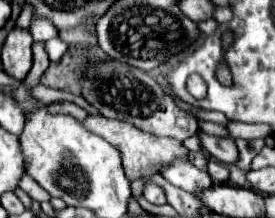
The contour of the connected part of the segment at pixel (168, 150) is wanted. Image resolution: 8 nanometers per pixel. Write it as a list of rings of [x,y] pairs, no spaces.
[[[90,114],[84,120],[84,126],[120,150],[122,166],[126,170],[128,180],[140,178],[144,184],[148,184],[148,178],[152,178],[152,174],[160,174],[162,168],[168,166],[170,162],[174,162],[176,158],[188,158],[190,156],[186,146],[182,142],[176,142],[176,138],[158,138],[154,134],[136,130],[136,126],[132,126],[130,122],[120,122],[120,120],[110,120],[110,118],[104,118],[98,114]]]

